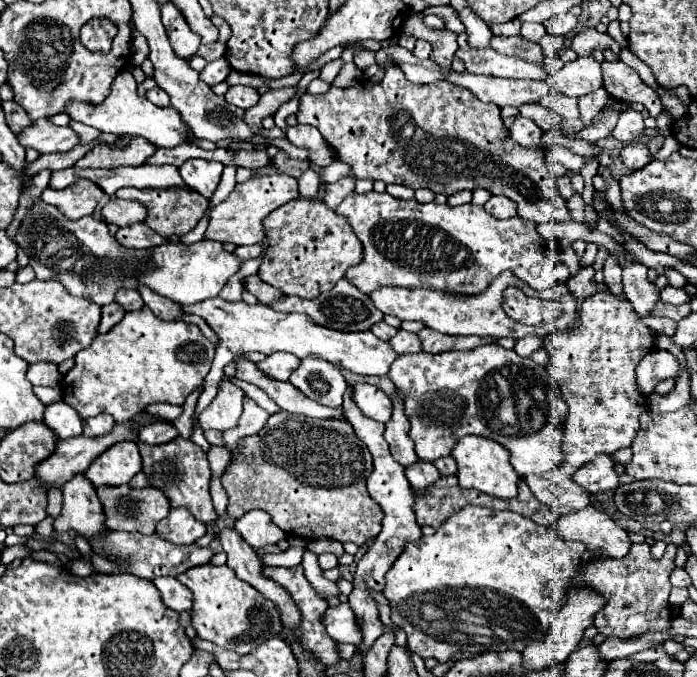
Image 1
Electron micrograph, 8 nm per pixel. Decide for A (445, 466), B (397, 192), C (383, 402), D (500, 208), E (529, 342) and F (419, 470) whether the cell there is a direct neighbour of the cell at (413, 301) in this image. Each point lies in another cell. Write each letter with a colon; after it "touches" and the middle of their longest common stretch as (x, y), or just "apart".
A: apart
B: apart
C: apart
D: apart
E: touches (529, 334)
F: apart

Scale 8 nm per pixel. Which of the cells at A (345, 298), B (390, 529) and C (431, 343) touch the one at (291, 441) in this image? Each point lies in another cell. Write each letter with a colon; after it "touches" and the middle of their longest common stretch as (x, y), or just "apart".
A: apart
B: touches (369, 474)
C: apart

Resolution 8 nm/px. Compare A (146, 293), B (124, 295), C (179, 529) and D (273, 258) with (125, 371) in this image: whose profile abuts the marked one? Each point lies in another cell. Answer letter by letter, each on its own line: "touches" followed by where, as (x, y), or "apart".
A: touches (158, 316)
B: touches (135, 309)
C: apart
D: apart

